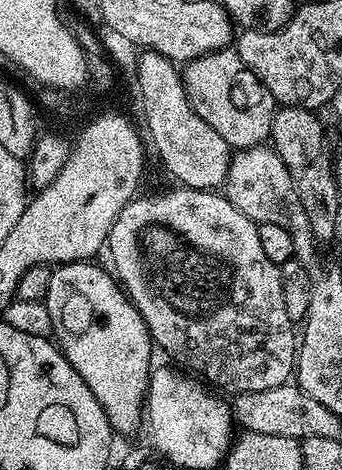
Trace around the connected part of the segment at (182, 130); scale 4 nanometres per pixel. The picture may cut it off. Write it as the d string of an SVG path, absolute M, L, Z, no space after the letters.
M152 51L140 54L142 57L137 61L137 89L141 92L141 109L145 112L145 125L149 128L149 137L157 148L157 157L165 164L165 169L174 177L174 182L180 183L186 189L207 189L217 191L225 184L225 176L229 170L231 150L223 135L218 135L195 115L195 107L185 94L185 82L183 73L168 57Z

